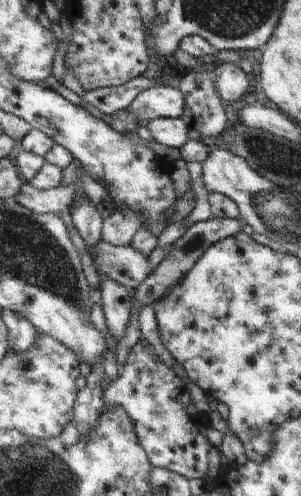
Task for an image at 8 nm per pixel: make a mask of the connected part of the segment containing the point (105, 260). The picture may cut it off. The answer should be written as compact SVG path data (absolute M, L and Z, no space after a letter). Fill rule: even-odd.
M99 242L95 246L95 268L107 280L115 280L123 288L129 284L141 284L153 268L149 268L147 254L135 250L135 246L113 246L107 242Z

